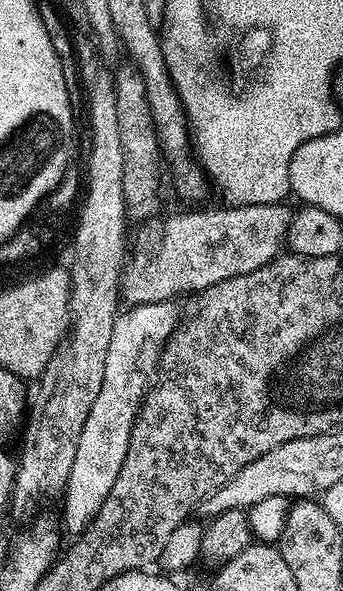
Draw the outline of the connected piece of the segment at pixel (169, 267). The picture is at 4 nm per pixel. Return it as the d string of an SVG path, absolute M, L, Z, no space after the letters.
M283 201L271 204L245 204L243 206L223 205L223 208L221 208L220 211L183 211L180 215L169 216L159 227L159 240L153 244L147 239L143 240L142 243L136 245L136 251L141 253L144 249L149 249L137 256L133 261L129 262L128 260L122 264L122 298L131 305L175 301L175 298L177 298L178 295L187 295L190 291L192 291L192 293L198 293L205 289L209 289L213 285L217 285L221 281L229 281L229 277L241 277L245 273L253 273L253 269L261 269L265 265L269 265L274 259L279 258L287 242L287 230L289 229L289 221L291 220L293 211L292 208L289 209L286 205L287 203Z

